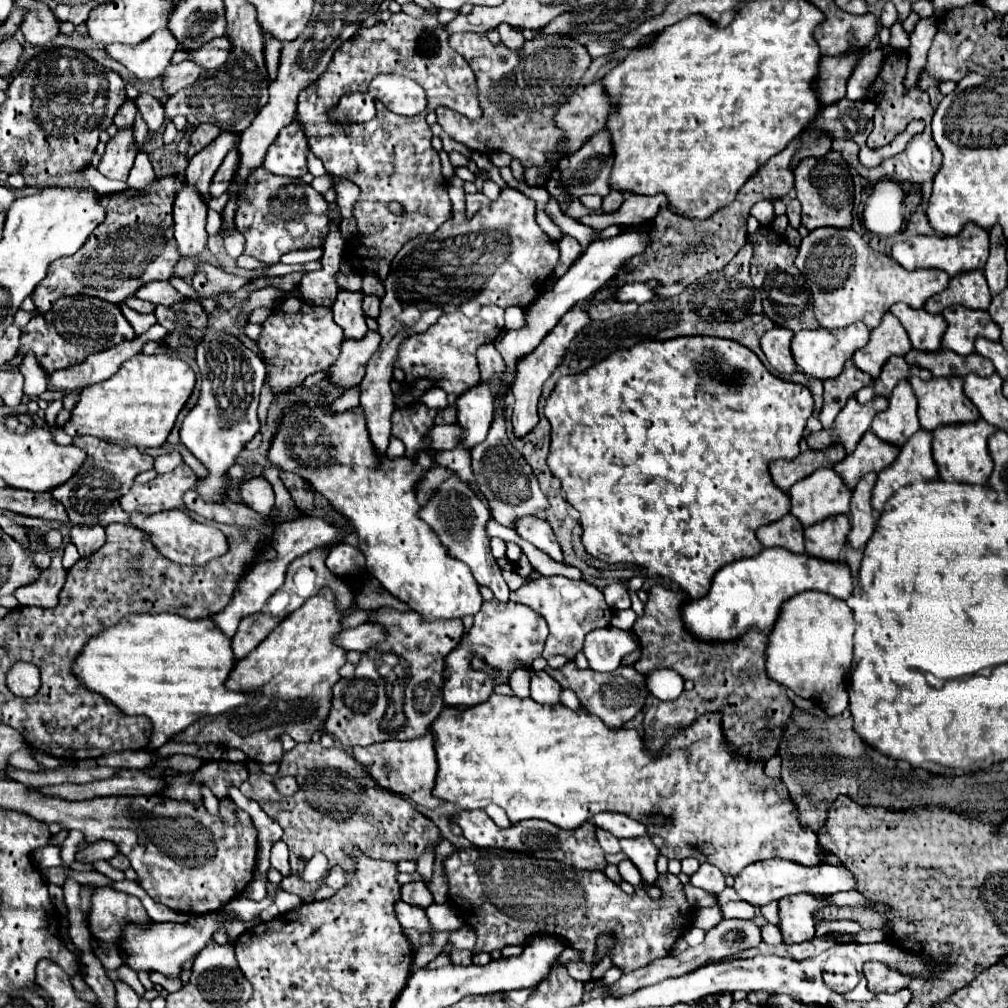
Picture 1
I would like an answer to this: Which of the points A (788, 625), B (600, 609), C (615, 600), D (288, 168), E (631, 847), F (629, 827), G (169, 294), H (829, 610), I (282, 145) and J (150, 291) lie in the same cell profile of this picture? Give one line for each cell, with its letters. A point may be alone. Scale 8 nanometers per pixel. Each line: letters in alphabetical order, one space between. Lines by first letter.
A H
B
C
D I
E
F
G J

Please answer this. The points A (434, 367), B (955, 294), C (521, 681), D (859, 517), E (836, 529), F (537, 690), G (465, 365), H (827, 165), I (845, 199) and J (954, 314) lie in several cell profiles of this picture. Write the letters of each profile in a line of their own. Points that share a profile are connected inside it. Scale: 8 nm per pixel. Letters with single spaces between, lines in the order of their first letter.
A G
B
C
D
E
F
H I
J

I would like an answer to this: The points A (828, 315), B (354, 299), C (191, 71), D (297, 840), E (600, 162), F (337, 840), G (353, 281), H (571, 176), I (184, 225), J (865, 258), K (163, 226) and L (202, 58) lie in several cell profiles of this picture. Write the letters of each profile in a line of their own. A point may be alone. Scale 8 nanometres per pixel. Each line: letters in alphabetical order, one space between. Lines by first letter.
A J
B
C
D F
E H
G
I
K
L

